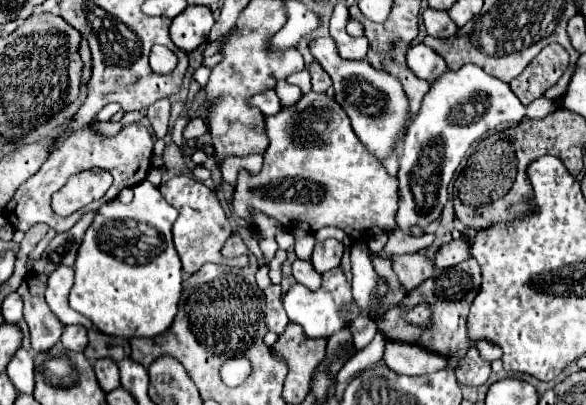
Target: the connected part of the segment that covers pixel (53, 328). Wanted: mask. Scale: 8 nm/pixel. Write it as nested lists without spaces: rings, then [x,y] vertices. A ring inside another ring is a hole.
[[[26,274],[16,290],[24,300],[24,320],[30,328],[30,342],[34,352],[50,350],[62,336],[62,322],[52,314],[44,300],[46,284],[36,274]]]

